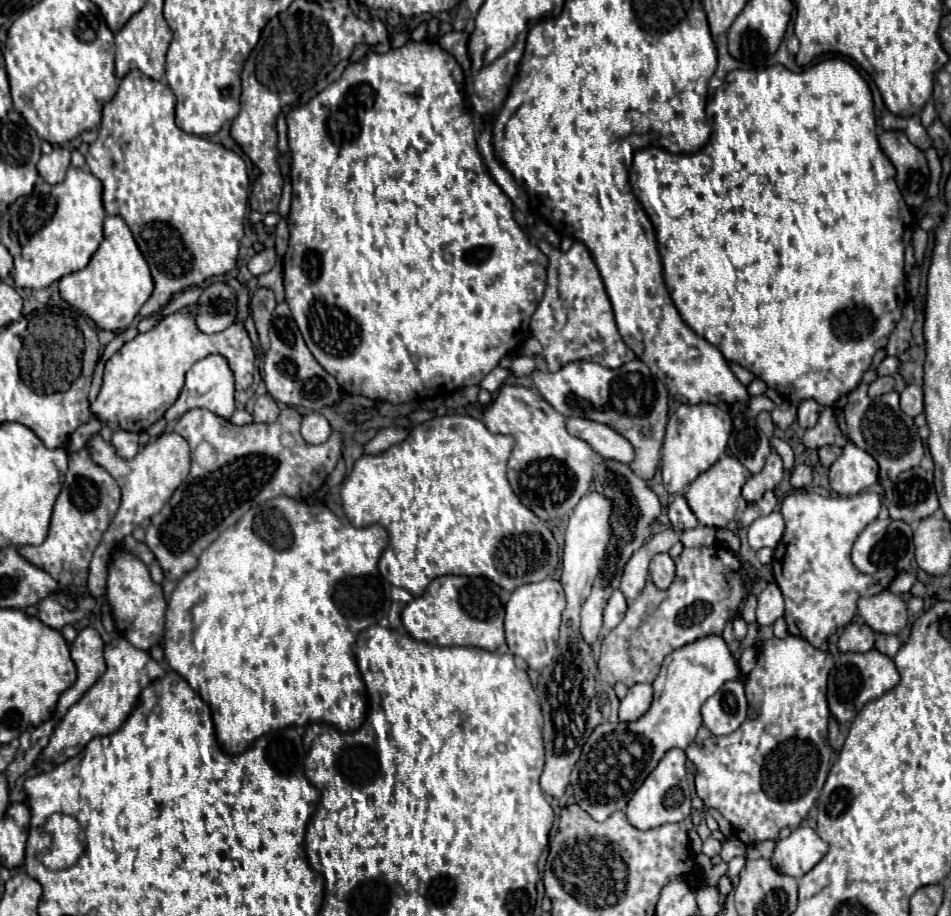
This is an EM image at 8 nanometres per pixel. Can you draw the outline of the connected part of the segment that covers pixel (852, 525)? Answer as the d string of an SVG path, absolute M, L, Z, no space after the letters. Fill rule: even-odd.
M795 491L795 493L785 497L785 501L781 503L781 515L783 515L787 527L785 527L783 539L775 547L771 569L773 569L775 583L779 585L783 599L785 599L785 621L787 621L789 635L803 637L813 647L819 649L821 645L827 643L827 639L839 627L845 627L847 623L851 623L851 619L857 613L857 599L859 597L877 593L877 591L887 587L891 577L883 579L883 573L865 575L849 559L851 545L855 543L861 529L865 529L865 525L871 523L879 515L879 507L881 507L879 495L869 493L869 491L851 495L851 497L835 497L835 499L823 497L817 493L809 493L809 491Z

